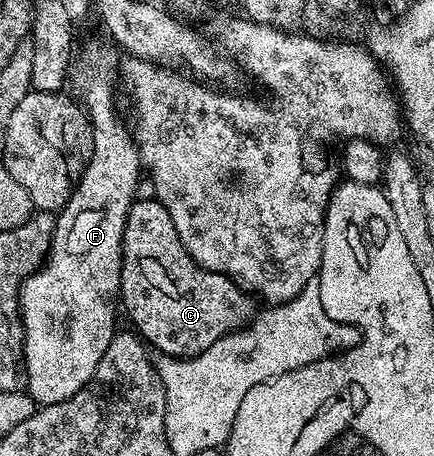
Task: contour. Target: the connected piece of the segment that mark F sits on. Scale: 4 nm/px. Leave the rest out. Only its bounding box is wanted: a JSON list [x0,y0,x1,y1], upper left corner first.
[20,43,142,407]

